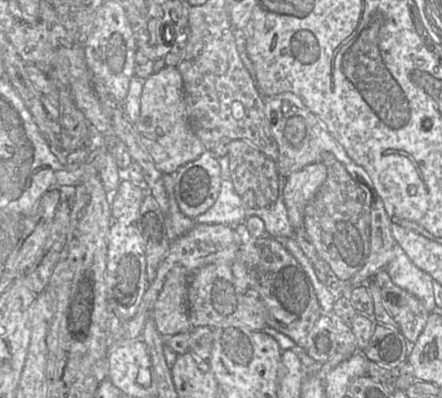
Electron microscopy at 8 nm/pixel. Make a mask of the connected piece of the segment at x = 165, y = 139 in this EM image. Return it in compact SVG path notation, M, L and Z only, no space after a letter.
M164 66L144 79L140 96L140 118L134 124L144 149L163 174L173 174L181 166L199 158L206 148L188 123L183 78L177 67Z

